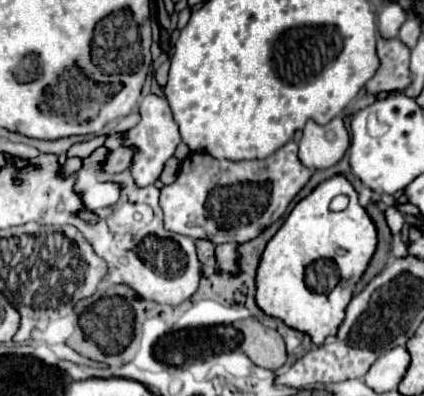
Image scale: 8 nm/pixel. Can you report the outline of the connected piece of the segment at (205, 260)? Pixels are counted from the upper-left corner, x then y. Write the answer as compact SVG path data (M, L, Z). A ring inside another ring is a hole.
M200 239L196 242L197 254L207 275L211 275L217 270L215 247L216 246L212 242L209 242L209 240Z

